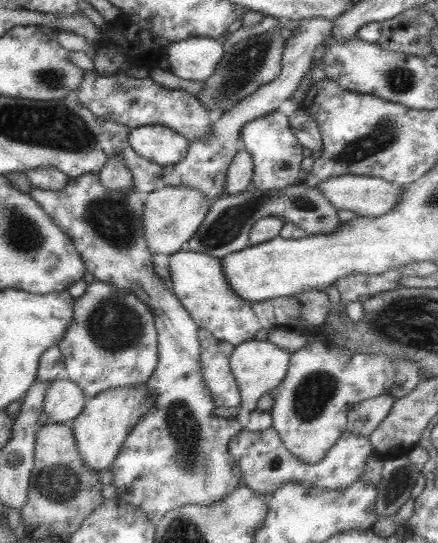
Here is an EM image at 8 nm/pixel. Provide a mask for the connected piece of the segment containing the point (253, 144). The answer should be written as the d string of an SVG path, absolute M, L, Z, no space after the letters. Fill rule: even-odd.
M277 110L248 122L240 130L240 148L251 157L253 169L250 183L255 190L269 191L299 183L303 171L300 169L302 146L291 132L288 116Z

